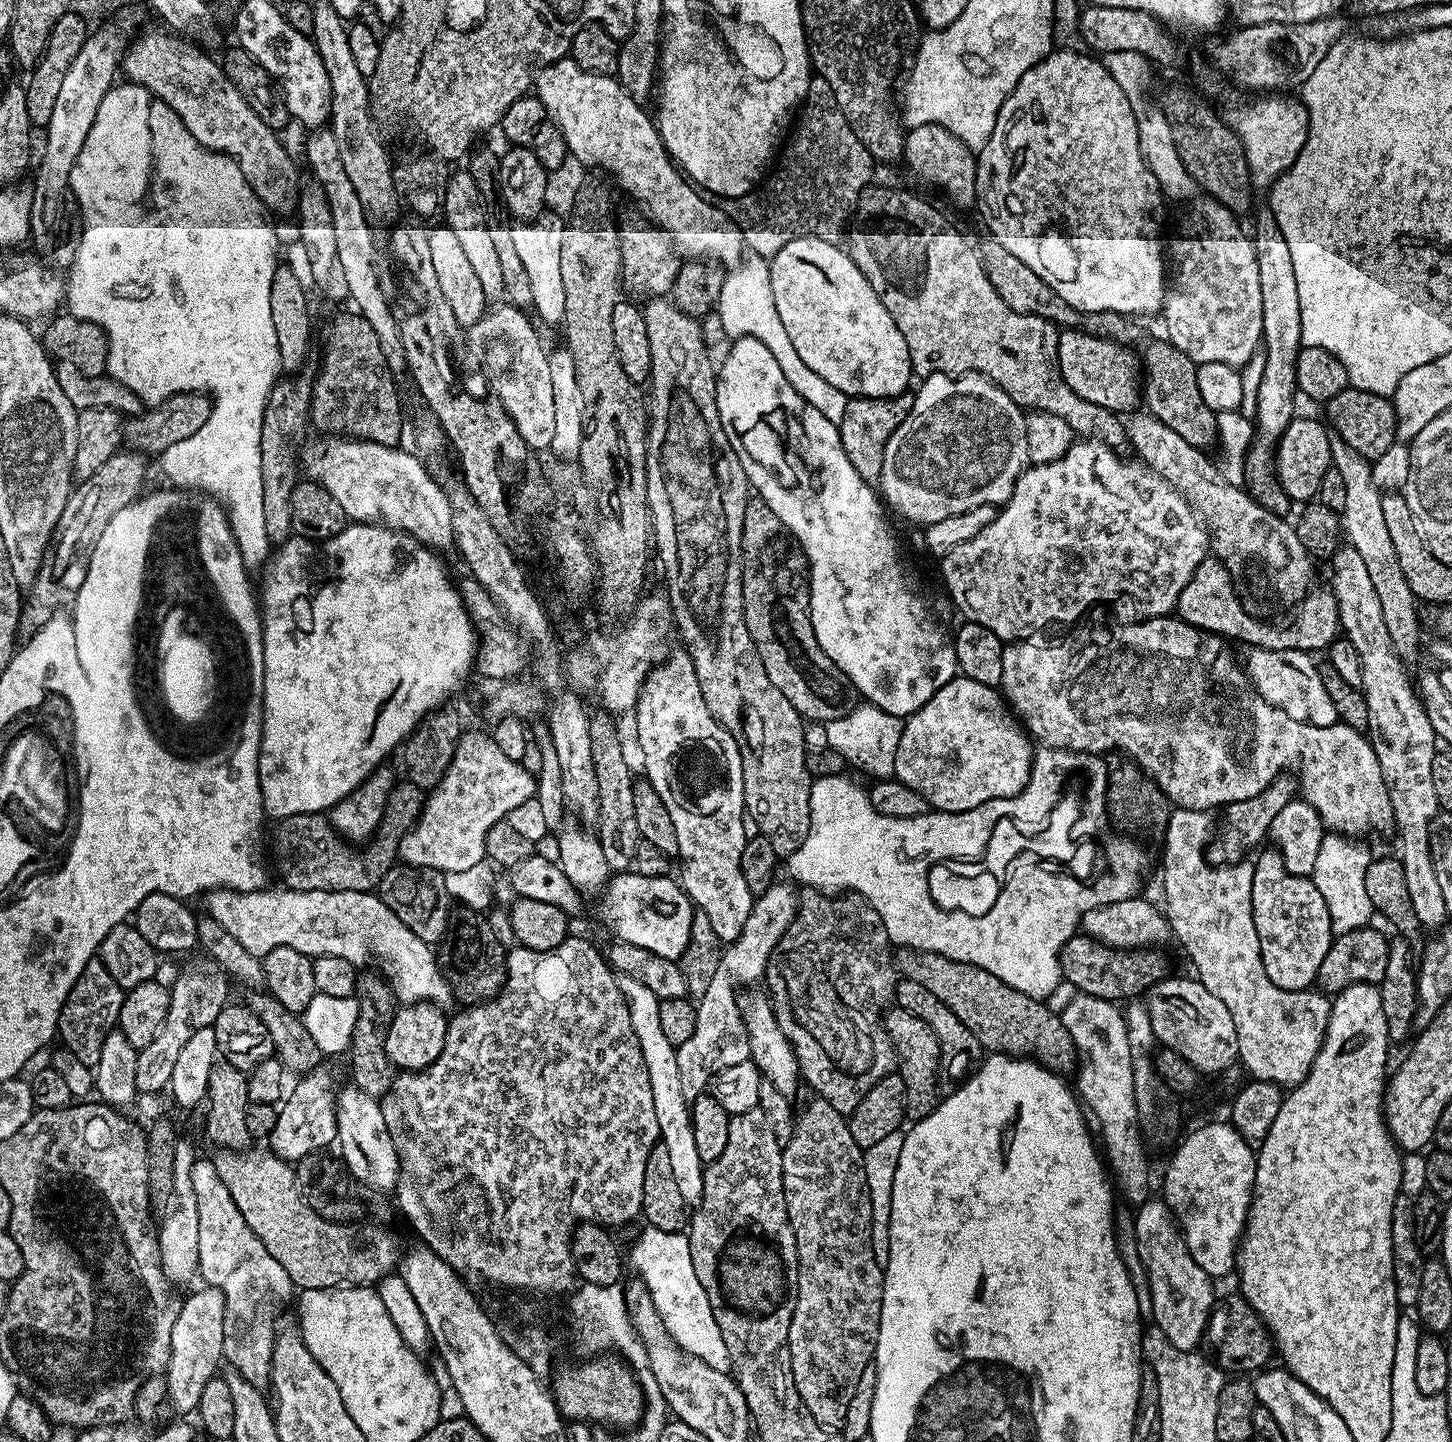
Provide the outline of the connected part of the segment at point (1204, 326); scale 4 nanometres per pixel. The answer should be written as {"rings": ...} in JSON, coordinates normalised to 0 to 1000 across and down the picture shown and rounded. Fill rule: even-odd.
{"rings":[[[829,138],[817,142],[818,148],[813,153],[813,164],[806,166],[806,191],[803,194],[800,214],[803,235],[825,254],[842,251],[854,257],[863,252],[862,246],[869,241],[866,179],[863,164],[854,159],[849,147],[838,139]]]}

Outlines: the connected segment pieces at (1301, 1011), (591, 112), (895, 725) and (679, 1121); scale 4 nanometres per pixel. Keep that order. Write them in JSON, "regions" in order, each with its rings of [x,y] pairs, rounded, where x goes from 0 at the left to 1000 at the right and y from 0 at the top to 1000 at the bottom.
{"regions":[[[[808,560],[804,564],[804,572],[802,573],[800,582],[802,582],[802,627],[800,626],[800,632],[804,636],[804,641],[807,644],[808,650],[814,657],[818,660],[818,663],[821,665],[821,669],[824,671],[823,676],[825,678],[826,684],[830,685],[833,689],[836,689],[836,692],[842,692],[842,695],[844,698],[844,700],[847,700],[847,706],[850,706],[850,714],[851,715],[851,732],[853,737],[857,737],[859,745],[864,749],[871,749],[875,752],[881,752],[885,755],[889,756],[893,752],[897,751],[899,747],[904,745],[905,741],[904,737],[908,733],[910,730],[912,723],[912,715],[915,713],[915,702],[916,701],[915,694],[913,693],[913,689],[909,687],[899,687],[897,688],[886,688],[880,684],[877,684],[877,681],[875,681],[875,678],[872,675],[872,670],[869,670],[869,659],[866,653],[866,645],[864,642],[864,634],[862,633],[862,610],[864,609],[864,598],[862,596],[857,595],[852,596],[851,598],[845,601],[835,601],[832,598],[832,596],[829,594],[829,589],[832,587],[833,583],[836,579],[836,571],[835,574],[835,564],[832,562],[822,562],[822,560],[811,560]]],[[[389,40],[383,42],[380,44],[375,44],[368,51],[368,65],[380,80],[380,84],[383,85],[384,90],[387,90],[387,96],[390,98],[392,106],[406,117],[417,117],[424,124],[425,131],[427,130],[431,135],[441,139],[444,144],[443,146],[448,150],[448,155],[460,162],[460,164],[466,170],[466,173],[469,178],[492,182],[497,184],[507,184],[510,182],[510,178],[514,173],[512,162],[495,143],[483,135],[475,127],[470,119],[457,105],[452,84],[450,81],[448,83],[441,76],[443,75],[441,70],[435,67],[426,55],[404,50],[399,47],[394,41]]],[[[595,487],[587,491],[585,495],[570,500],[567,505],[569,510],[568,517],[580,523],[586,532],[588,531],[595,534],[603,541],[612,540],[616,537],[618,515],[623,506],[621,497],[611,495],[606,490]]],[[[433,677],[426,678],[426,687],[428,687],[431,698],[434,700],[434,712],[437,712],[437,717],[439,720],[439,725],[445,736],[445,745],[448,745],[448,759],[450,759],[450,775],[453,775],[455,791],[461,800],[466,822],[468,822],[468,827],[472,831],[472,835],[479,836],[483,831],[486,809],[481,803],[481,797],[478,792],[475,764],[470,759],[470,750],[467,745],[467,734],[466,733],[466,725],[461,723],[459,717],[456,717],[453,704],[455,693],[450,689],[450,687],[442,684],[439,678]]]]}

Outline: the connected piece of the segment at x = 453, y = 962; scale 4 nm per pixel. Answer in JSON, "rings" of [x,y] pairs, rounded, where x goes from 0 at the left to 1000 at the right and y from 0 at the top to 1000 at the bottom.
{"rings":[[[314,628],[309,633],[309,646],[306,647],[305,652],[302,655],[302,665],[303,674],[307,678],[312,691],[317,693],[317,697],[324,698],[333,696],[334,693],[339,693],[347,684],[348,676],[348,657],[341,645],[338,644],[338,639],[335,635],[327,632],[325,630]]]}

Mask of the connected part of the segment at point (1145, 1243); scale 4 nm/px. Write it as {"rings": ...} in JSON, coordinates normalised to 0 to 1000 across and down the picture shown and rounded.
{"rings":[[[791,831],[782,838],[781,843],[784,869],[791,886],[795,920],[799,921],[811,936],[822,937],[829,930],[829,922],[832,920],[832,914],[836,906],[835,886],[832,885],[831,881],[822,875],[822,872],[820,872],[813,850],[801,831]]]}

